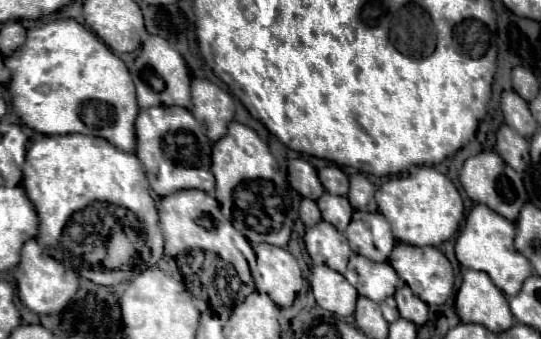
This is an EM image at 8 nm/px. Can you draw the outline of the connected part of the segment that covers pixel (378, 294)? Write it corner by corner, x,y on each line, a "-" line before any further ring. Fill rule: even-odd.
351,254
345,278
361,296
375,302
383,302
387,296
393,296
399,280
391,264
371,262
359,254

